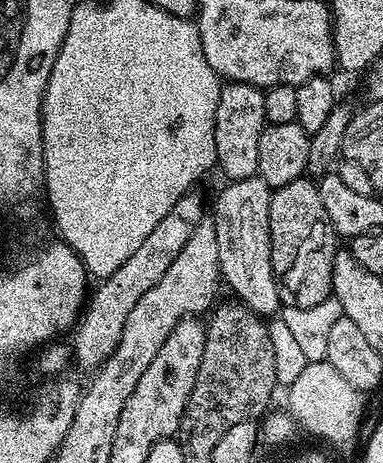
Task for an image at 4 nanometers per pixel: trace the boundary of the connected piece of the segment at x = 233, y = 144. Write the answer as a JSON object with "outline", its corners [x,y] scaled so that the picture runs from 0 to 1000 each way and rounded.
{"outline":[[[593,177],[574,192],[561,244],[561,348],[569,374],[593,382],[595,395],[627,393],[674,378],[671,302],[697,263],[689,197],[637,177]]]}

